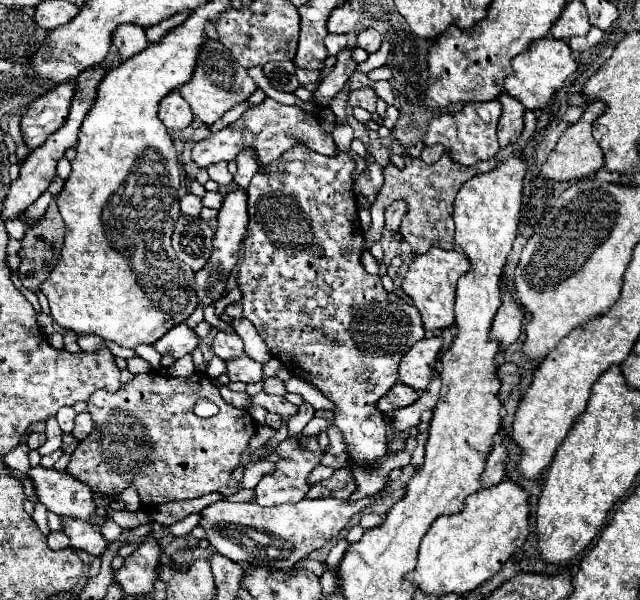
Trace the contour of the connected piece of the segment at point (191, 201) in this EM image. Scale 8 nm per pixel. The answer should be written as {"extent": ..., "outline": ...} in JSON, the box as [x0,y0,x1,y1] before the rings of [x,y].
{"extent":[180,192,202,216],"outline":[[[186,192],[186,194],[180,198],[180,206],[182,206],[182,208],[180,208],[182,214],[186,214],[186,216],[198,216],[198,214],[200,214],[200,208],[202,208],[202,202],[200,202],[198,196]]]}

